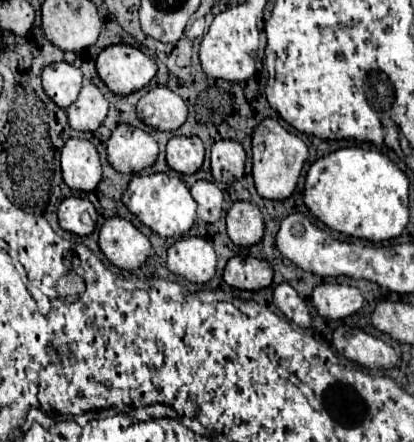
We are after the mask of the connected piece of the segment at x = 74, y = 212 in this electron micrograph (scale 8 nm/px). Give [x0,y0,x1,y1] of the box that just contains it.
[59,197,97,235]

